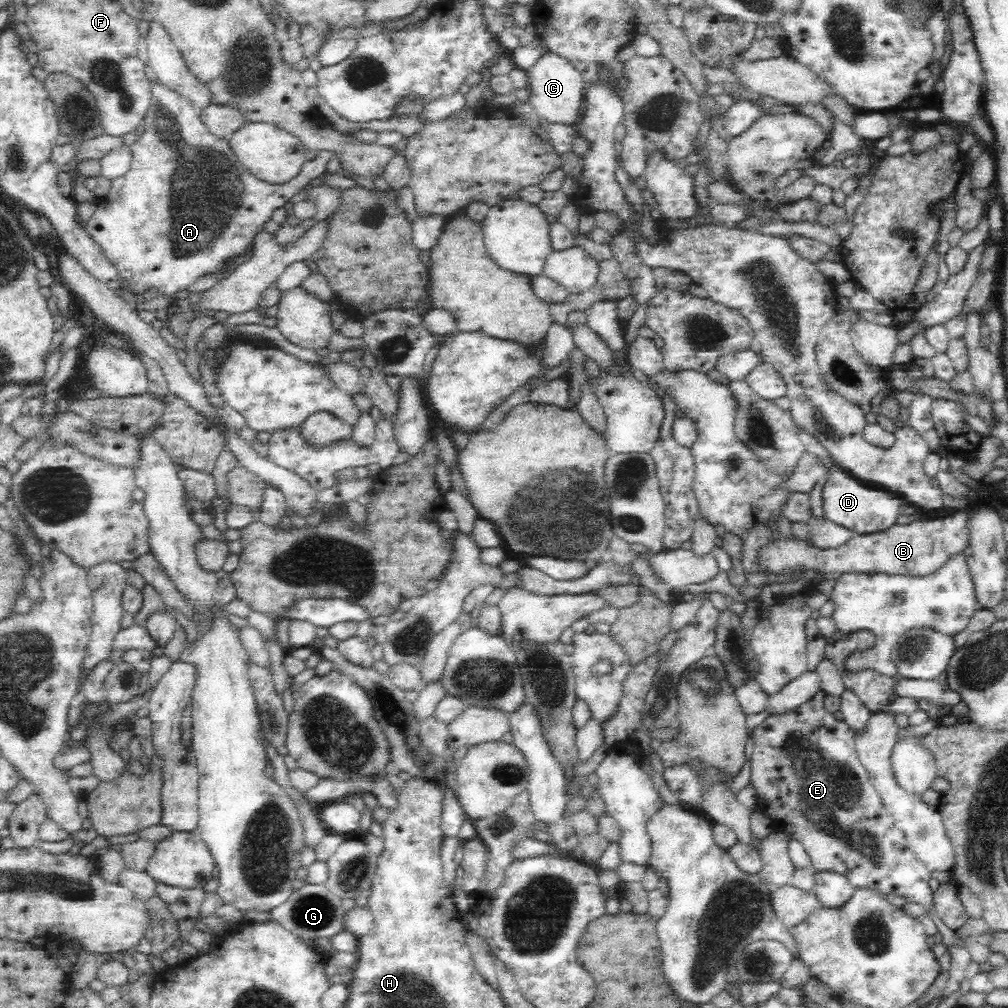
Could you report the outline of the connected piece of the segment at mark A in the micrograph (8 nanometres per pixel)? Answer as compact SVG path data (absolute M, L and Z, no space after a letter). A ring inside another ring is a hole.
M149 80L149 87L150 102L142 122L144 125L144 133L142 133L142 136L138 136L138 140L130 146L130 151L132 151L130 170L127 170L126 174L117 176L111 180L108 192L96 200L95 203L98 207L91 219L86 223L84 229L90 235L91 240L94 241L95 246L106 257L106 260L117 270L120 284L124 289L129 290L132 294L139 295L148 291L148 288L158 288L160 294L174 296L174 294L184 290L189 284L196 282L198 278L208 276L208 274L211 274L211 276L214 276L214 274L223 274L226 272L228 262L234 262L236 258L244 258L253 249L256 234L260 234L260 231L264 230L266 222L270 222L272 212L284 206L286 201L294 196L294 194L298 194L314 178L327 172L326 164L330 160L338 160L340 153L336 150L319 151L312 160L308 160L302 165L301 171L294 178L282 184L266 182L265 180L256 178L246 167L242 166L242 163L229 146L227 139L217 138L214 134L208 132L208 129L198 116L201 111L200 107L194 105L188 97L181 95L177 90L170 88L168 85L164 85L162 81L154 82L154 80Z

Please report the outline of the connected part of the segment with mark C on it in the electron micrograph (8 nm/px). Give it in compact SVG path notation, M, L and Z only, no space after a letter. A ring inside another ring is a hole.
M546 51L539 56L532 66L528 67L528 90L530 97L526 100L540 118L551 122L562 122L574 125L581 113L582 100L586 83L582 73L566 57L558 52Z

